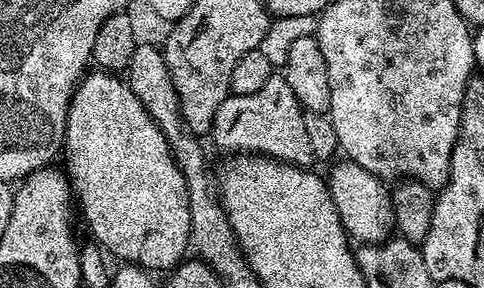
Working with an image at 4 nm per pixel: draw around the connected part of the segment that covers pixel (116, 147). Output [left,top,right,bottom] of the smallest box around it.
[61,70,191,270]

